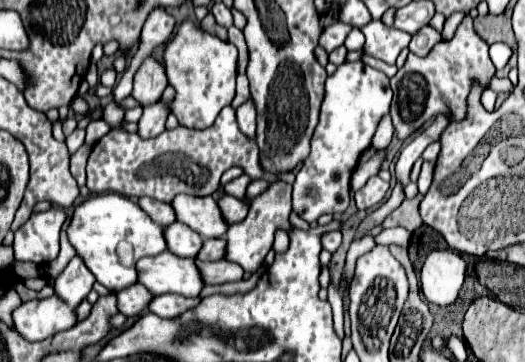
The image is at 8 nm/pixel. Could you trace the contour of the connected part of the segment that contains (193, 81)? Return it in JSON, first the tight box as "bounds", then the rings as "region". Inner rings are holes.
{"bounds":[162,18,236,130],"region":[[[186,18],[172,40],[166,42],[162,54],[162,66],[168,76],[168,84],[174,88],[172,114],[178,122],[192,130],[204,130],[214,124],[218,112],[228,106],[236,92],[236,46],[224,42],[200,26],[196,26],[190,18]]]}

